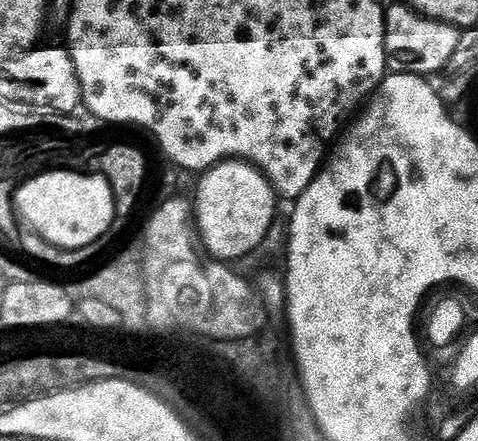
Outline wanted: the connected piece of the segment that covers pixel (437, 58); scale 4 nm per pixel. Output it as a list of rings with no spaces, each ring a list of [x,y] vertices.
[[[407,3],[389,7],[384,14],[384,41],[388,60],[396,60],[396,64],[400,64],[400,72],[413,72],[415,76],[432,78],[435,77],[435,72],[442,70],[444,72],[449,67],[454,52],[459,48],[461,33],[459,28],[426,18],[421,12],[414,11]]]

